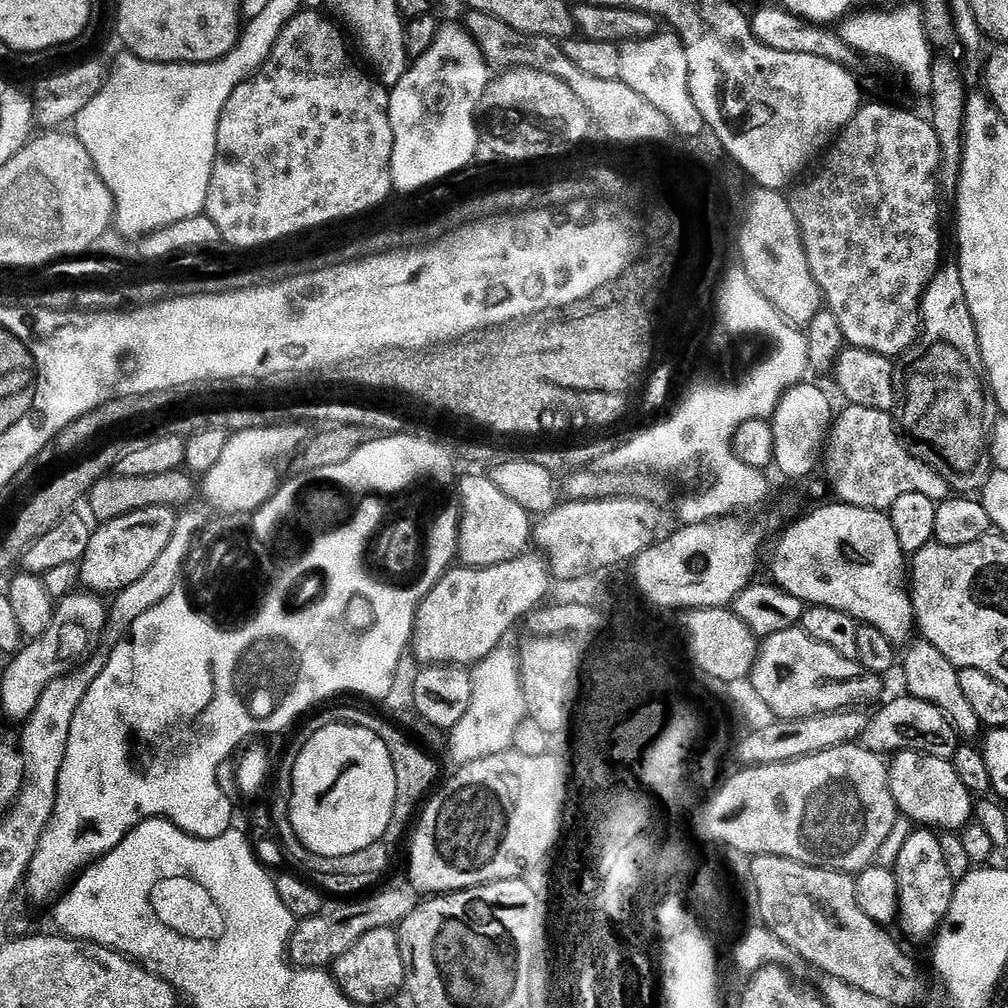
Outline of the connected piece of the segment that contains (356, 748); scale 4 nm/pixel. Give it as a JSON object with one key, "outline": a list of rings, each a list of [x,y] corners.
{"outline":[[[337,722],[318,730],[298,754],[292,765],[292,790],[286,811],[300,843],[315,856],[325,856],[328,852],[340,852],[344,856],[358,854],[358,850],[366,850],[384,839],[394,814],[396,793],[394,762],[386,742],[382,742],[377,732],[361,728],[359,724]]]}

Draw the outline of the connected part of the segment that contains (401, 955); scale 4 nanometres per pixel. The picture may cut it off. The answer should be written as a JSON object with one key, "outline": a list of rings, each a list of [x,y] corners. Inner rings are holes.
{"outline":[[[379,928],[370,930],[346,954],[339,956],[334,962],[334,975],[337,983],[356,1001],[357,1005],[376,1004],[387,996],[395,994],[406,984],[406,953],[400,946],[400,938],[396,928]]]}

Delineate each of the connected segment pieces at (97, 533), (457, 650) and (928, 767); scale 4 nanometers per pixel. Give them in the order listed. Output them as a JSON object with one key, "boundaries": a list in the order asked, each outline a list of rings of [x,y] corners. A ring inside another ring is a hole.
{"boundaries":[[[[150,506],[142,510],[134,510],[122,518],[103,521],[93,531],[90,546],[86,546],[86,554],[78,564],[78,580],[85,589],[96,594],[115,594],[126,586],[138,582],[170,542],[170,538],[178,531],[176,524],[177,509],[166,506]]],[[[531,554],[515,556],[510,562],[485,568],[467,566],[449,568],[448,573],[434,586],[434,590],[426,596],[420,604],[419,611],[416,612],[411,647],[414,652],[416,648],[416,656],[421,660],[419,663],[424,666],[448,663],[475,666],[481,660],[485,660],[495,648],[501,647],[505,643],[504,635],[519,620],[521,623],[528,613],[535,612],[549,599],[548,587],[554,584],[554,576],[550,571],[549,561],[543,555],[540,556]]],[[[897,752],[891,757],[888,781],[899,815],[908,817],[913,825],[955,832],[968,827],[974,816],[974,794],[958,778],[951,760],[943,760],[925,752]]]]}

